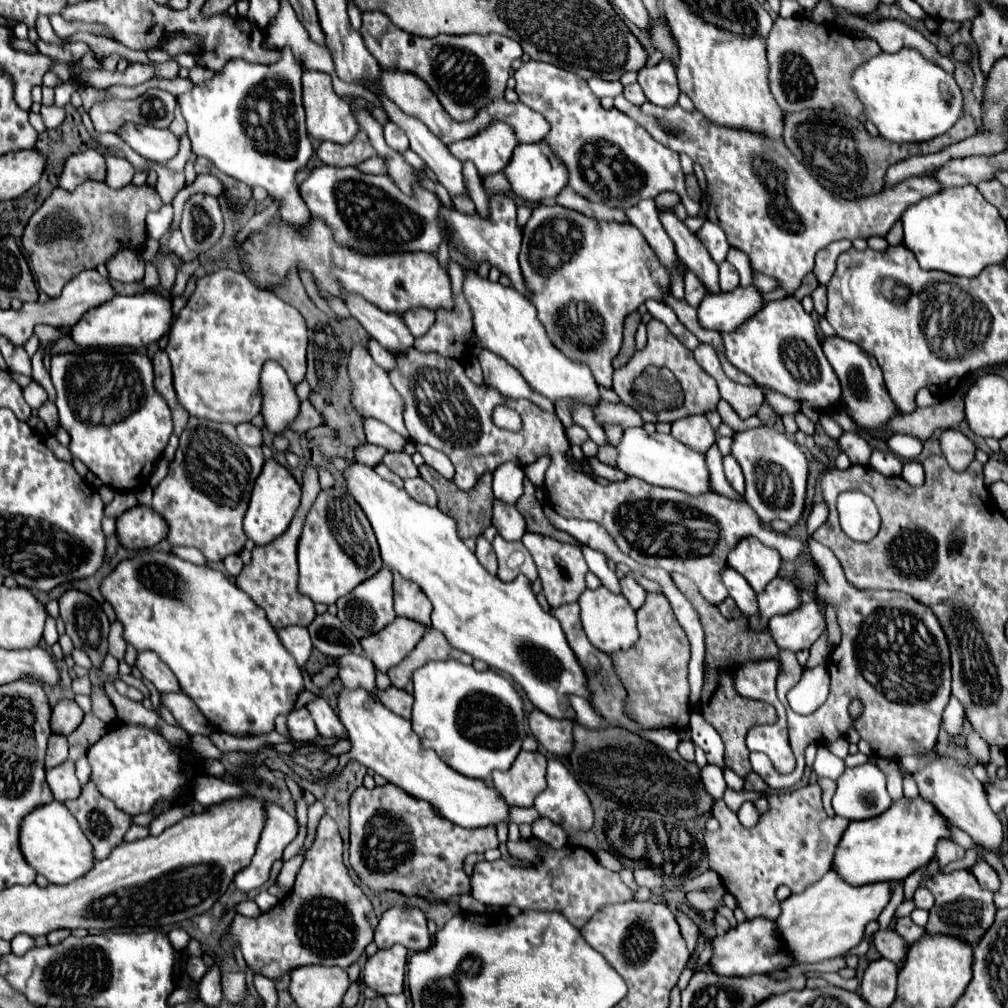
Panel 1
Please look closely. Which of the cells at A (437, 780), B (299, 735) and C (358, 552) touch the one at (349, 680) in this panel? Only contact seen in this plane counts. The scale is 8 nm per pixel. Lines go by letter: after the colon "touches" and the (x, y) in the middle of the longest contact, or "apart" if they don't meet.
A: touches (356, 688)
B: apart
C: apart

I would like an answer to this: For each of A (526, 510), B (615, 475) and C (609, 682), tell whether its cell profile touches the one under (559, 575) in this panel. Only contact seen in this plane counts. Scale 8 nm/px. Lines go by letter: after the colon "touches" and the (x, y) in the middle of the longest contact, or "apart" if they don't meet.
A: touches (554, 538)
B: apart
C: touches (564, 603)

